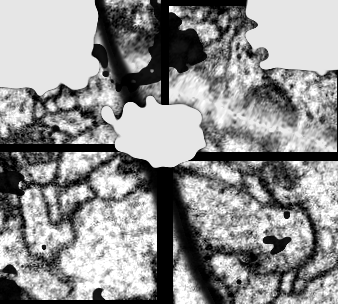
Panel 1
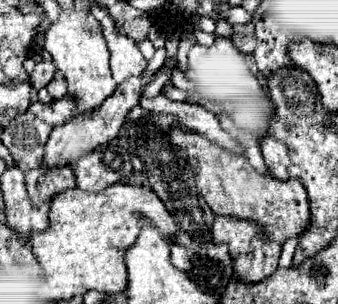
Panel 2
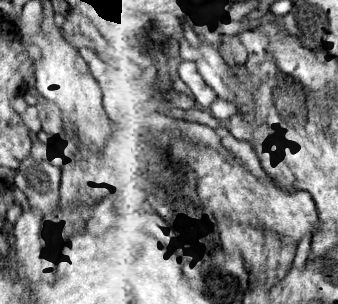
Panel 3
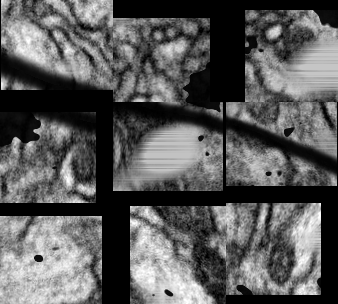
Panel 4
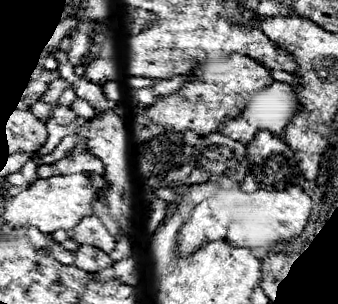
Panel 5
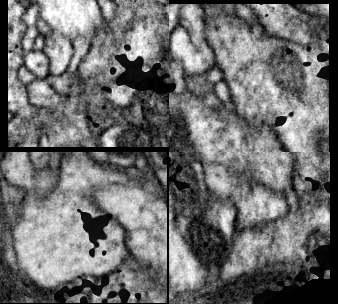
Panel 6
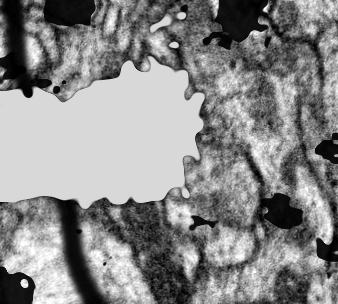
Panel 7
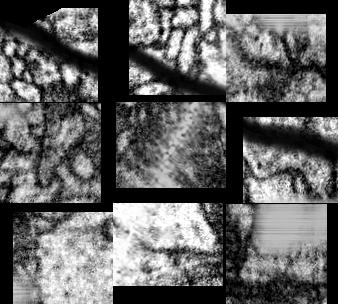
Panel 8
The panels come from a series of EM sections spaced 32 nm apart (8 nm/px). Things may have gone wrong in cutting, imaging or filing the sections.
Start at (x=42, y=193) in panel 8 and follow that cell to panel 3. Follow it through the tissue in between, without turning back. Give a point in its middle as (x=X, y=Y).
(x=33, y=264)

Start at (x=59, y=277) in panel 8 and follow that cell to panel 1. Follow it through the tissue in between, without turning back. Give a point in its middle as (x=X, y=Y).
(x=114, y=261)

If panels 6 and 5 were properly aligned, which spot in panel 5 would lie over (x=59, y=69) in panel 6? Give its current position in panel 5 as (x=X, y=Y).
(x=108, y=241)

